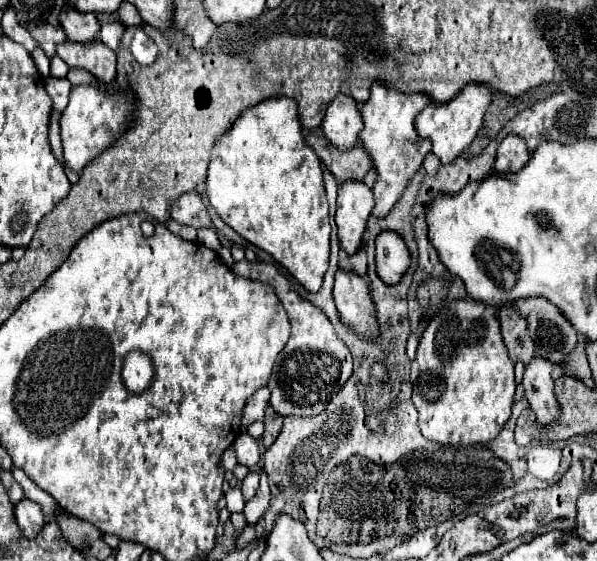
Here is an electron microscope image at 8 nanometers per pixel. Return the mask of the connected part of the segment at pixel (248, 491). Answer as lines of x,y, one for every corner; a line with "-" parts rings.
249,473
245,479
243,479
243,485
241,485
241,491
243,491
243,499
245,501
251,501
255,497
259,489
259,475
257,473

